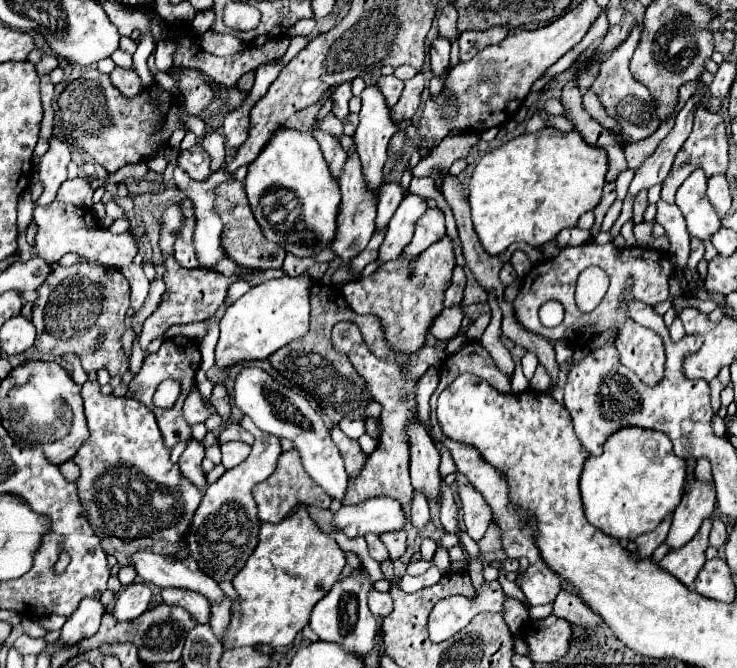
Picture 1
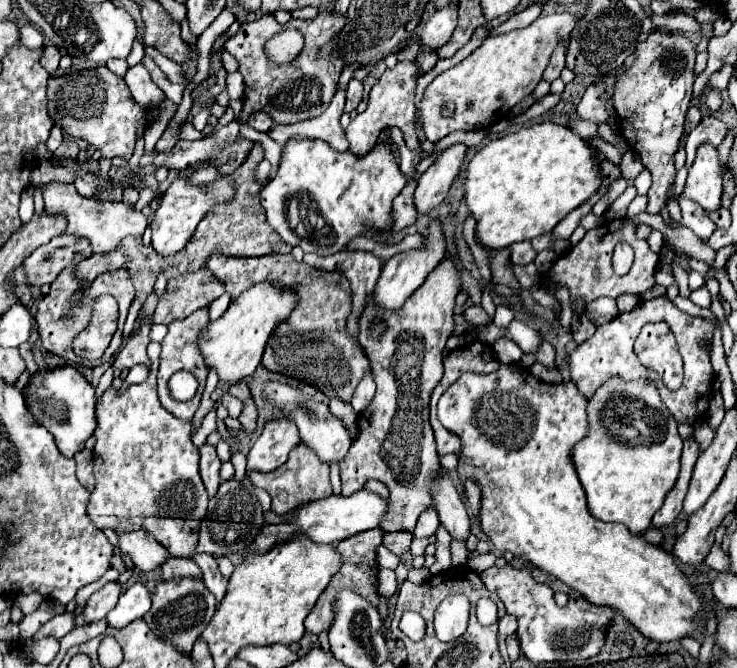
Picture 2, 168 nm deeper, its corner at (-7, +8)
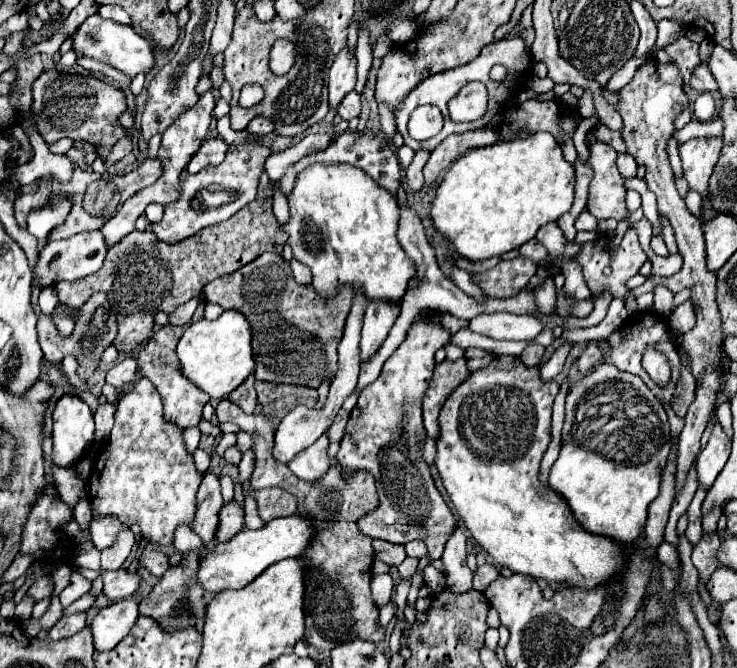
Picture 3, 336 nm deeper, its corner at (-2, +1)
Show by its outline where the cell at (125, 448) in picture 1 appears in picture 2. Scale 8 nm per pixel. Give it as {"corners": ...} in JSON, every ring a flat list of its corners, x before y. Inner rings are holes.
{"corners":[[151,341,147,346,147,355,151,364,151,374,143,384,131,384,125,392,107,388,97,400,97,430,95,430,95,446,93,446,93,474,95,474,95,490,91,492,91,500,87,506,87,514,97,524,97,528,113,528,117,532,133,532,145,530,159,544,163,544,171,556,181,556,199,562,203,570,203,582,207,590,221,602,227,592,227,580,221,576,217,568,217,560,209,554,197,554,197,528,195,524,203,520,209,494,199,476,199,450,191,442,191,422,177,420,171,416,157,398,157,375,161,344]]}

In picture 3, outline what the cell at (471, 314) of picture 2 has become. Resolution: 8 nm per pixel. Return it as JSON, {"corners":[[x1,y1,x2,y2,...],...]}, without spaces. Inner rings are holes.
{"corners":[[492,313,492,315,474,317,470,321,470,331,492,339,532,341,544,331,544,323,538,317,530,317,530,315]]}

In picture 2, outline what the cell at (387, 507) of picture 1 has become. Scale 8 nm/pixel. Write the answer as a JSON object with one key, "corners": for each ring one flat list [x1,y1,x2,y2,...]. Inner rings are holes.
{"corners":[[359,490,351,496,329,496,323,500,315,500,309,502,307,506,303,506,295,520,289,524,265,524,263,532,255,538,255,548,251,548,251,552,261,552,261,550,269,550,273,544,287,540,291,534,295,532,305,532,311,540,319,542,319,544,335,544,341,542,349,536,355,536,359,532,365,530,373,530,379,526,381,518,387,514,387,506,389,500,381,498,375,492,367,492,367,490]]}

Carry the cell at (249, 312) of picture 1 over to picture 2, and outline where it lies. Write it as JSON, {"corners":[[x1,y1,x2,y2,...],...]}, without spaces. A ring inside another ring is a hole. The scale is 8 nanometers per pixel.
{"corners":[[259,282,253,288,245,290,231,302,227,312,219,320,209,322,209,328,203,330,203,334,199,336,199,346,207,366,215,368,219,378,229,384,235,384,253,374,255,368,261,364,261,356,271,334,277,326,289,320,297,304,299,296,295,294,295,290,277,288,271,282]]}

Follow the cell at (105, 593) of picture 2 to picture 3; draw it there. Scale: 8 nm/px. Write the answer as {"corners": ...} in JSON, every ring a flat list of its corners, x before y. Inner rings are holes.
{"corners":[[128,569,102,571,102,579,104,579,104,591,102,593,110,601,120,601,120,599,126,599,126,597,134,595,134,591,140,585,140,575,130,573]]}

